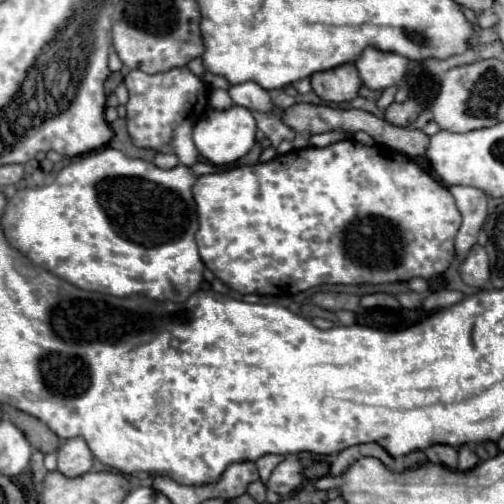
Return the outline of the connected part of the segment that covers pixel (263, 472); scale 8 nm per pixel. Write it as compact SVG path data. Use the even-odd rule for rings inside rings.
M264 455L264 457L260 457L260 459L256 461L260 479L266 483L268 477L270 477L270 473L272 473L272 469L274 469L278 463L282 463L282 461L284 461L282 455Z

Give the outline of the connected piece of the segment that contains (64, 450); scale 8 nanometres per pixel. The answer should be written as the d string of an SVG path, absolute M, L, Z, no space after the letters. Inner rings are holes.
M72 437L62 441L58 447L58 471L66 477L78 477L92 469L92 451L82 437Z

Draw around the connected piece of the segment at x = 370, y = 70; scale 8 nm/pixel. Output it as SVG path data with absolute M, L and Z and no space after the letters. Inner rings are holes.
M366 47L356 59L356 67L366 87L386 89L400 83L402 77L408 73L408 59L398 53Z

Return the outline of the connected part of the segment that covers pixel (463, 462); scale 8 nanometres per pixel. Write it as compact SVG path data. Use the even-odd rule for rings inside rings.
M462 445L462 447L458 449L458 469L460 469L460 471L466 471L466 469L474 467L476 463L478 463L478 457L476 457L472 445Z

